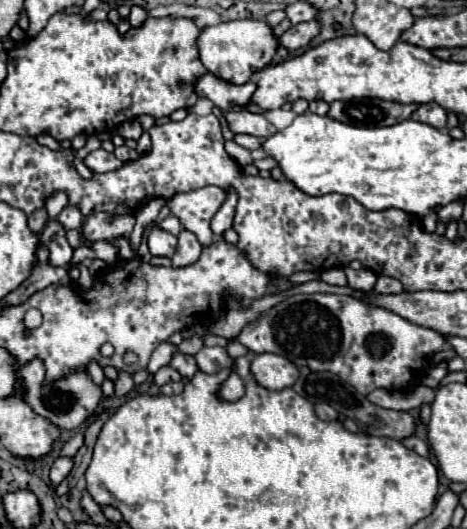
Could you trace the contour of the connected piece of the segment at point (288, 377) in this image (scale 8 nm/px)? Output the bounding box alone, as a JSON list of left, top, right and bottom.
[251,353,299,391]

